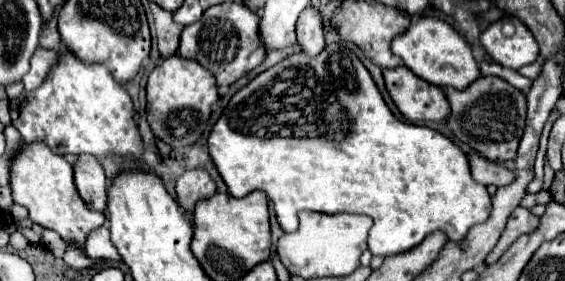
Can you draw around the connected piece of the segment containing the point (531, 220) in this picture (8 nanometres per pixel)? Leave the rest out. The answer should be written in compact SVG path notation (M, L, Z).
M518 206L518 208L510 214L508 224L506 224L506 228L504 228L504 232L502 232L498 244L496 244L496 246L492 248L492 252L486 256L486 264L494 264L494 262L510 248L510 244L512 244L518 236L536 230L536 228L538 228L538 220L540 220L540 218L536 218L530 210Z

